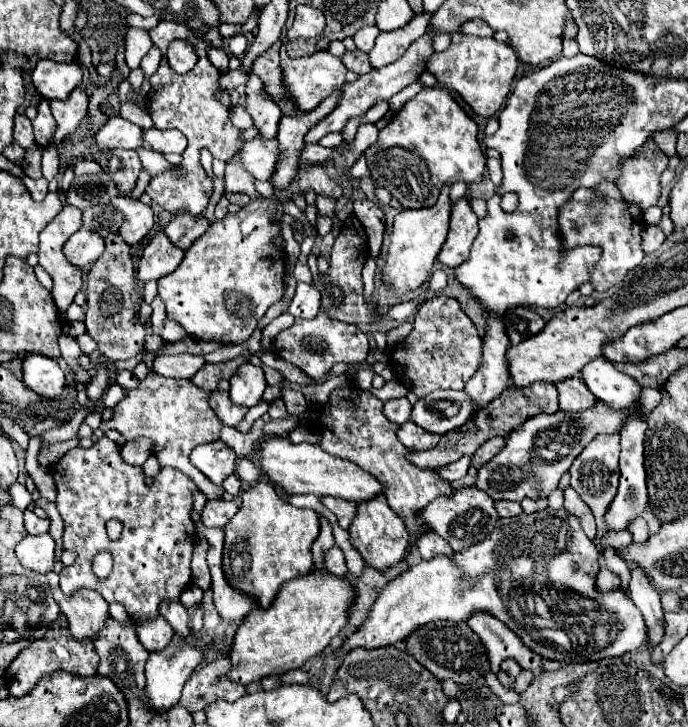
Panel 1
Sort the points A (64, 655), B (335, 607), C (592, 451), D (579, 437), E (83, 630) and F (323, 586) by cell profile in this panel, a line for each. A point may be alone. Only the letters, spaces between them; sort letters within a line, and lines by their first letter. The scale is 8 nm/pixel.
A
B F
C
D
E

